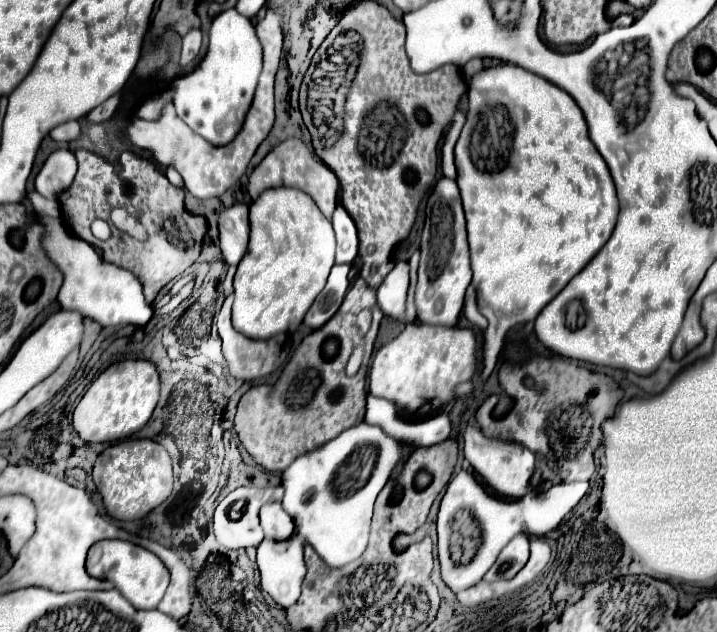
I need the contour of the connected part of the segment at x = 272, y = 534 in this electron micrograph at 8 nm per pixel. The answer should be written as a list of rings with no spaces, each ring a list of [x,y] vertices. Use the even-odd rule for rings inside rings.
[[[278,502],[266,504],[260,510],[260,524],[264,528],[266,538],[270,538],[270,540],[288,540],[294,532],[292,518],[286,514],[282,504],[278,504]]]

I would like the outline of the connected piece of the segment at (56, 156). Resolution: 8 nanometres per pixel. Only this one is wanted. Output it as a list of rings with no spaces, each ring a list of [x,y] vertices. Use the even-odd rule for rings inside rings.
[[[61,149],[52,152],[36,176],[36,190],[44,198],[54,200],[70,187],[77,169],[77,160],[72,151]]]

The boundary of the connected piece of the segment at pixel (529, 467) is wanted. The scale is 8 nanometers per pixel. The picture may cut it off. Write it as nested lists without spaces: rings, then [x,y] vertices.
[[[466,428],[464,432],[464,454],[470,466],[492,486],[498,494],[506,498],[522,498],[528,492],[530,478],[534,472],[534,454],[516,442],[484,438],[478,428]]]

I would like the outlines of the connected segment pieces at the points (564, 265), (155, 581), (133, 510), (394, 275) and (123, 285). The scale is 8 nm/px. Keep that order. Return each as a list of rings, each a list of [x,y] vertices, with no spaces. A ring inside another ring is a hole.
[[[500,64],[484,68],[470,78],[468,98],[468,118],[454,150],[458,168],[456,182],[468,222],[470,260],[474,272],[472,286],[478,294],[478,308],[488,320],[488,328],[484,332],[482,372],[482,376],[488,378],[497,365],[508,330],[518,324],[532,322],[608,242],[618,218],[618,198],[610,170],[588,138],[582,110],[562,88],[524,68]],[[504,112],[508,112],[514,128],[510,156],[510,140],[506,136],[502,138],[502,134],[490,134],[502,132]]]
[[[124,540],[96,542],[88,552],[86,572],[94,578],[114,582],[114,586],[122,592],[122,596],[138,610],[154,610],[162,600],[170,582],[170,572],[166,570],[166,566],[158,556],[154,556],[142,546]]]
[[[126,440],[108,446],[92,470],[94,484],[102,494],[106,512],[116,520],[140,520],[172,494],[172,460],[162,444],[154,440]]]
[[[398,262],[376,290],[378,306],[382,308],[382,312],[406,322],[406,316],[404,316],[406,290],[408,290],[408,264]]]
[[[40,214],[38,224],[44,226],[42,236],[42,248],[46,250],[48,258],[60,268],[62,274],[78,274],[82,282],[64,282],[58,294],[58,302],[64,310],[76,310],[92,320],[96,320],[102,326],[124,326],[124,324],[146,324],[152,318],[152,308],[144,300],[142,284],[138,282],[132,272],[104,264],[100,256],[94,252],[94,248],[72,234],[72,238],[64,238],[66,230],[60,224],[60,220],[52,216]]]

